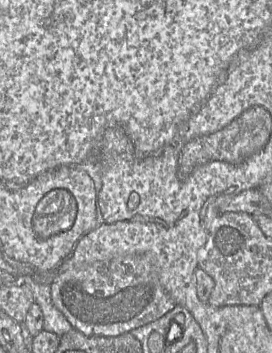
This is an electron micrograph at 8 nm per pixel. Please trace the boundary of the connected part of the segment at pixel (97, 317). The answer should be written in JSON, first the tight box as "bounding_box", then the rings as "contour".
{"bounding_box":[50,254,177,337],"contour":[[[143,254],[115,256],[58,275],[50,286],[51,299],[73,328],[87,336],[116,337],[151,323],[177,306],[161,284],[157,268]]]}

